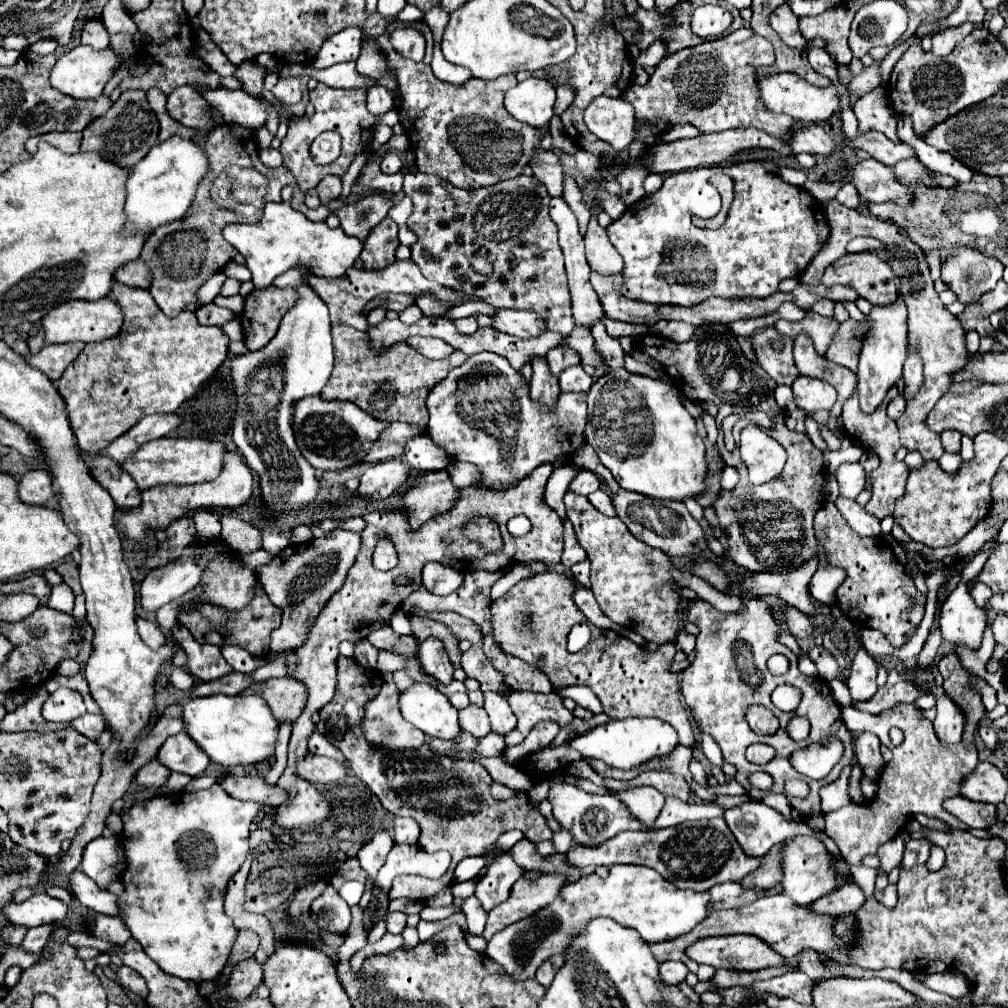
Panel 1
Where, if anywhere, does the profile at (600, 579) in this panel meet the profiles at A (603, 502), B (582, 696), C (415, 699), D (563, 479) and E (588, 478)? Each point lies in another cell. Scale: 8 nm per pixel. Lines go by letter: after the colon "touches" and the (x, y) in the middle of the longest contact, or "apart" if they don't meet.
A: touches (598, 509)
B: apart
C: apart
D: touches (564, 503)
E: touches (578, 493)

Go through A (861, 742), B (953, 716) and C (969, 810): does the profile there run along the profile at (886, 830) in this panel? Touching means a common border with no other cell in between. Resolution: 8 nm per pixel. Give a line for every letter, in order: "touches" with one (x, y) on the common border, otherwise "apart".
A: touches (877, 735)
B: touches (939, 739)
C: touches (951, 813)

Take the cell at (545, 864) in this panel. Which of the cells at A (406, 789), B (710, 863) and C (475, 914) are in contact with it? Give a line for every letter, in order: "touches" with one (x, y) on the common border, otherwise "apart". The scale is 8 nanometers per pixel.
A: touches (529, 839)
B: touches (567, 864)
C: apart

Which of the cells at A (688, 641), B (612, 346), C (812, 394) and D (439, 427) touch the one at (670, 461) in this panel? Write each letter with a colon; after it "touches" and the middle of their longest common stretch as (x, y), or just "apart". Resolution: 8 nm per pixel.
A: apart
B: touches (614, 368)
C: apart
D: touches (586, 417)

